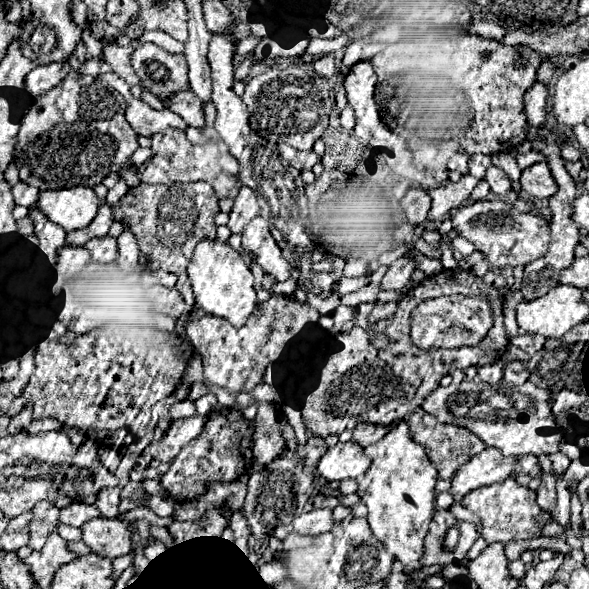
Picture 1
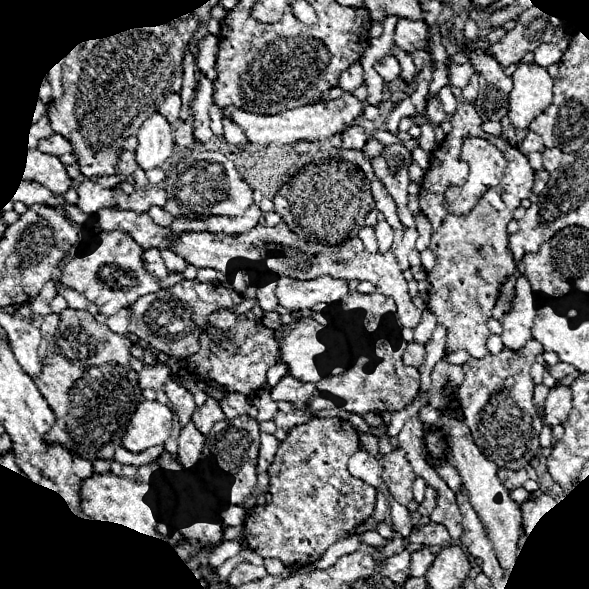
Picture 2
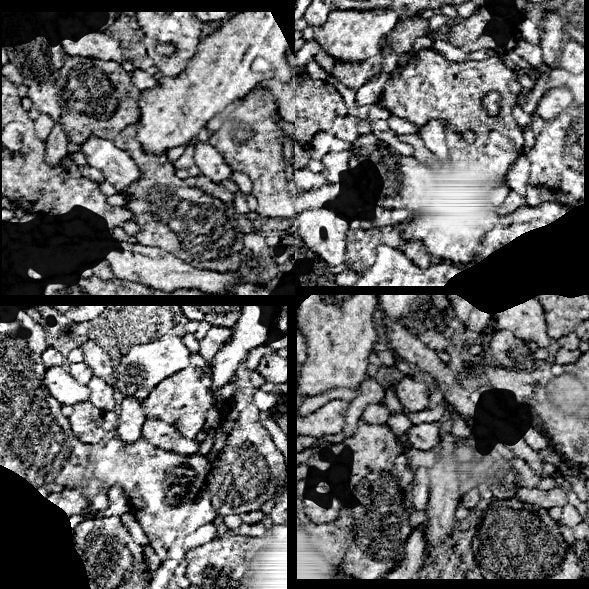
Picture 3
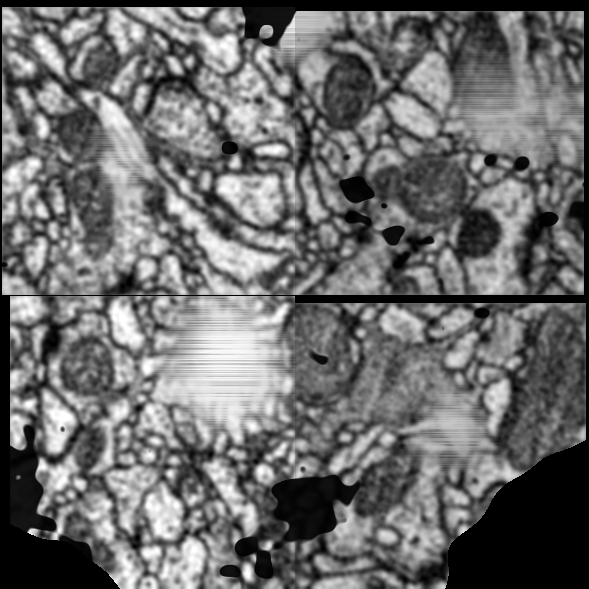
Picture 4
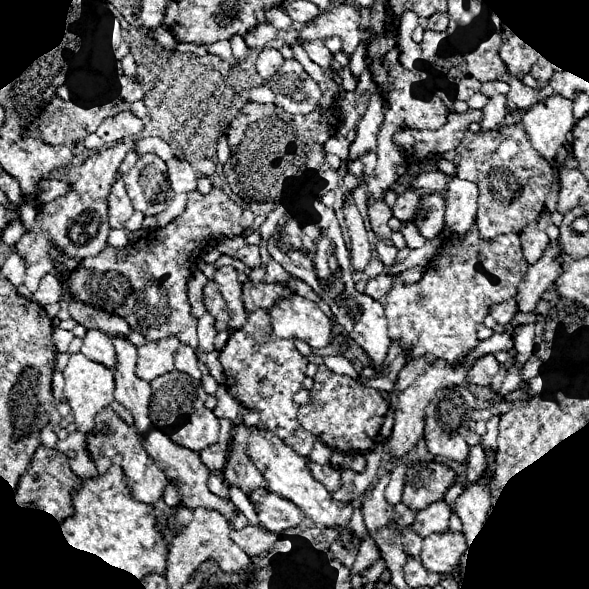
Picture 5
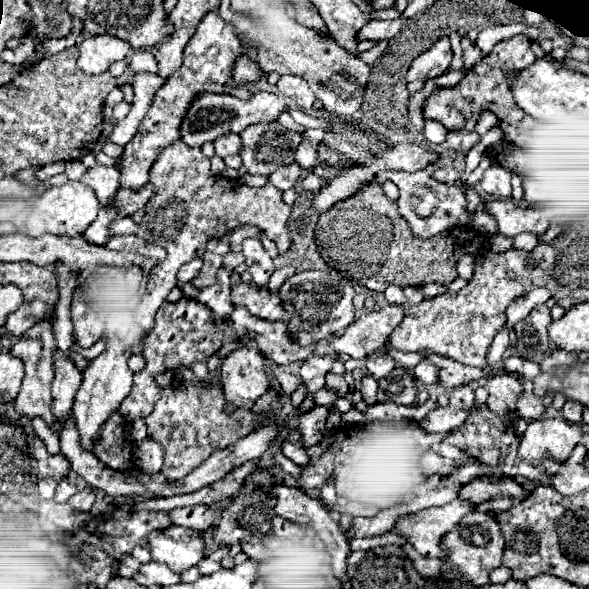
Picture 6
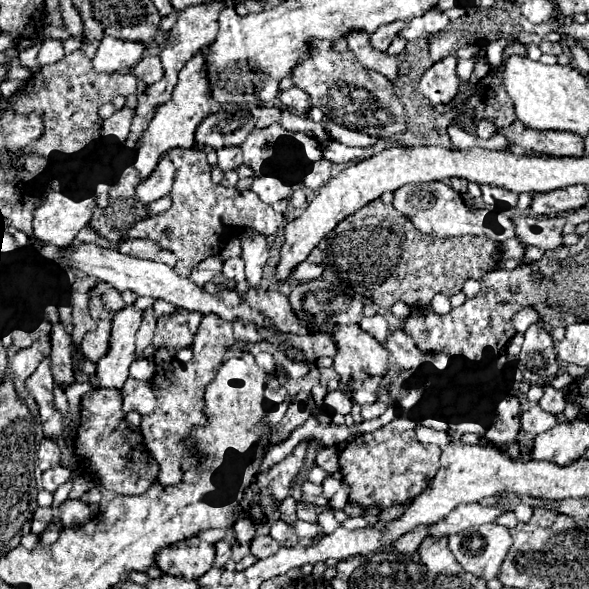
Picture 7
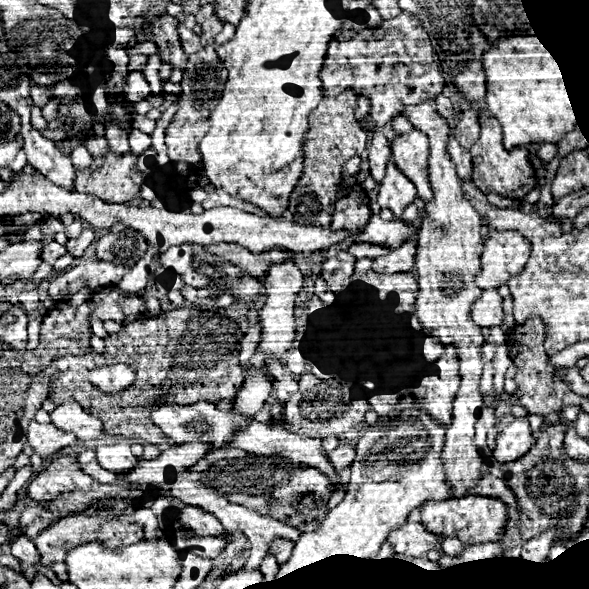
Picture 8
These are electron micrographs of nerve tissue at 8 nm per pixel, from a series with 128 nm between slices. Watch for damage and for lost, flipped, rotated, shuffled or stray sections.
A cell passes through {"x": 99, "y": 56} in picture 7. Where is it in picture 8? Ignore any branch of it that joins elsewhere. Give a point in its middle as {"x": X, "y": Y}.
{"x": 513, "y": 440}

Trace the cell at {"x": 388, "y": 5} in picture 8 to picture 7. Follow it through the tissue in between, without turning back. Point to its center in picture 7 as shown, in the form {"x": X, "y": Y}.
{"x": 52, "y": 479}

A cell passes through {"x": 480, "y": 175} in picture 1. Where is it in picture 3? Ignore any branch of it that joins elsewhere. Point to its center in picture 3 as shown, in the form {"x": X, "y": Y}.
{"x": 421, "y": 491}

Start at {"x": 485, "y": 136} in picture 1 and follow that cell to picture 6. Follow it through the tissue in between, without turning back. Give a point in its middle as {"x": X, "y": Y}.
{"x": 486, "y": 87}

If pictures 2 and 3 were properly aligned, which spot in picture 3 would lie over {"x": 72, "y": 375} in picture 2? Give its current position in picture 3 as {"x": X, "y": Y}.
{"x": 239, "y": 586}

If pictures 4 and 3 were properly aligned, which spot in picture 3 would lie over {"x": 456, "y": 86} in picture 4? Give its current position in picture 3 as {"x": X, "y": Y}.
{"x": 302, "y": 251}

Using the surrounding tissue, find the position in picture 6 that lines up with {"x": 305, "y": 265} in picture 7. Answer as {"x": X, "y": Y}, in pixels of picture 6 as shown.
{"x": 305, "y": 258}

